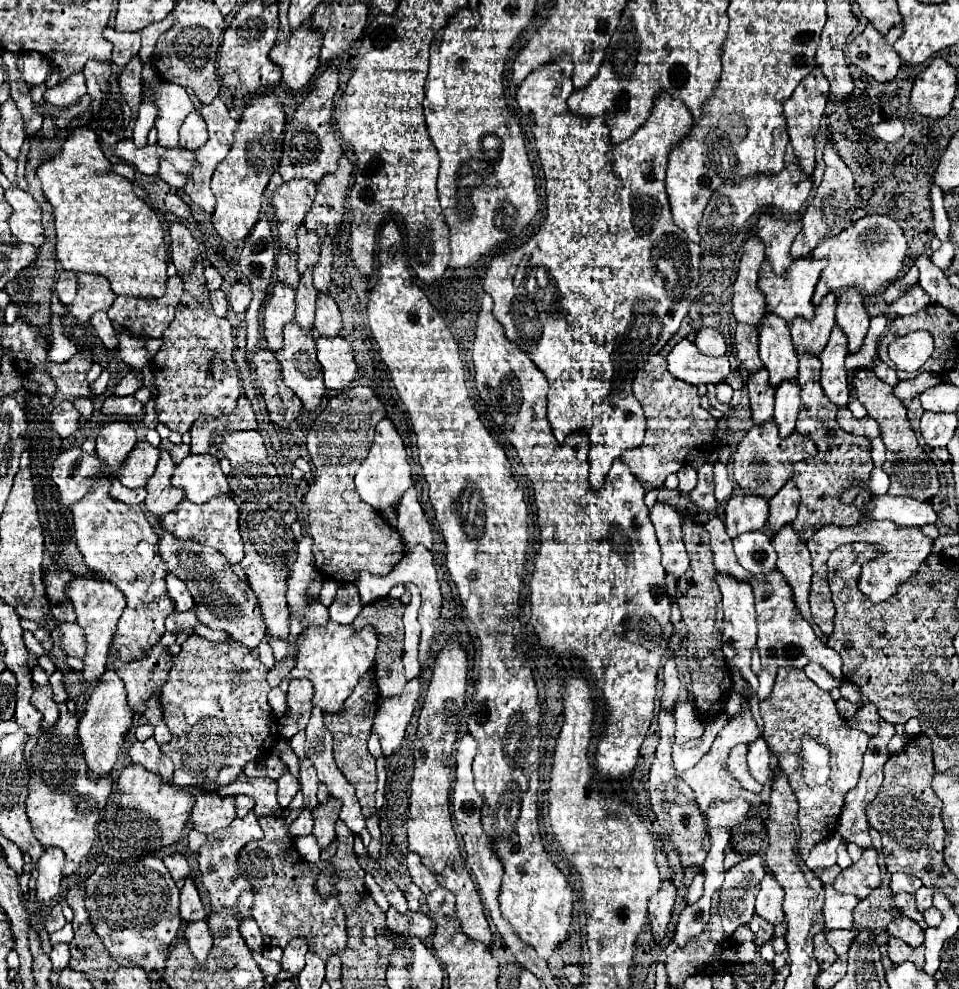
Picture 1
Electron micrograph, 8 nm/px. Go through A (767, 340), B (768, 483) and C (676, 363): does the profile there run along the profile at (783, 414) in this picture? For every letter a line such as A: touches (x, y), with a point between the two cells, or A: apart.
A: touches (784, 380)
B: touches (778, 429)
C: apart

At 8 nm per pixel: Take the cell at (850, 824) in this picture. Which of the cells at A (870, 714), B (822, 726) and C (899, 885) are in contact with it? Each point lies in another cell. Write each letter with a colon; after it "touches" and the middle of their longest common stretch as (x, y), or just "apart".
A: touches (878, 728)
B: touches (854, 786)
C: apart

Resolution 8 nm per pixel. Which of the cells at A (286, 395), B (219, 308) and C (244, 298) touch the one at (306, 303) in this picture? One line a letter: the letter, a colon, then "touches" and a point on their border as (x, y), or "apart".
A: apart
B: apart
C: apart

